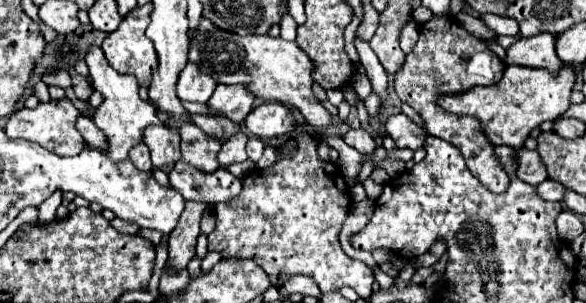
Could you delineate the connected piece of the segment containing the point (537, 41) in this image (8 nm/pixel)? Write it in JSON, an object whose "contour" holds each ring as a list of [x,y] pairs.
{"contour":[[[540,34],[540,36],[520,38],[518,42],[514,42],[506,50],[504,64],[506,66],[516,64],[516,58],[520,58],[522,66],[546,68],[550,72],[558,72],[560,66],[562,66],[562,62],[556,56],[554,42],[556,42],[556,36],[552,36],[552,34]]]}

